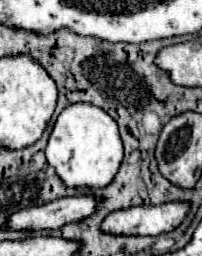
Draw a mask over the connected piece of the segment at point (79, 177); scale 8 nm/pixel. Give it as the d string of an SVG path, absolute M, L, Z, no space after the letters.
M76 102L66 106L50 132L46 146L46 160L54 166L56 174L70 188L88 186L88 188L104 188L116 176L122 162L122 140L118 134L118 124L110 114L106 114L98 106L90 106L86 102Z

